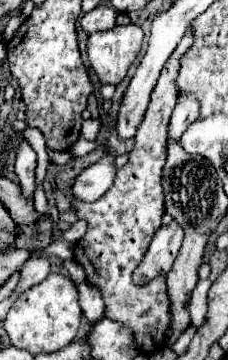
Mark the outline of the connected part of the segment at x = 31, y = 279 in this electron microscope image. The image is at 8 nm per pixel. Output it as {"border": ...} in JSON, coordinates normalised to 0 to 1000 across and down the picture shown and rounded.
{"border":[[[140,714],[96,736],[96,758],[88,758],[88,781],[70,808],[105,814],[123,797],[175,786],[202,764],[219,758],[219,725],[202,714]]]}

